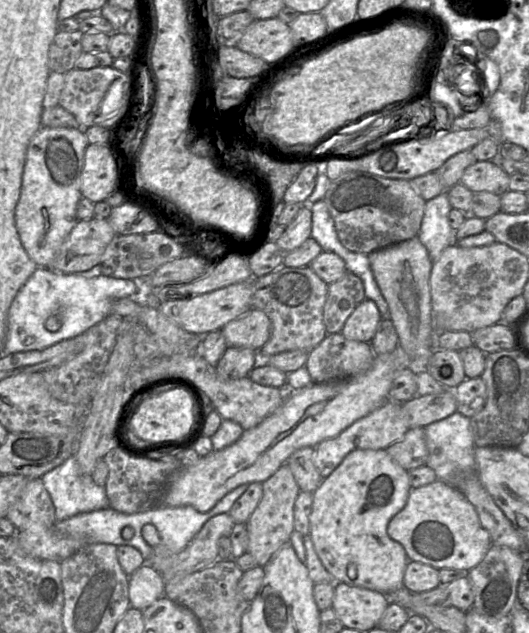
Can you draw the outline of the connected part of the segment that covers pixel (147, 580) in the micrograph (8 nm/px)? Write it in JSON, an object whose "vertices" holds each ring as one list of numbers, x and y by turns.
{"vertices":[[144,564,129,576,130,607,145,610,165,593,165,581,149,564]]}

